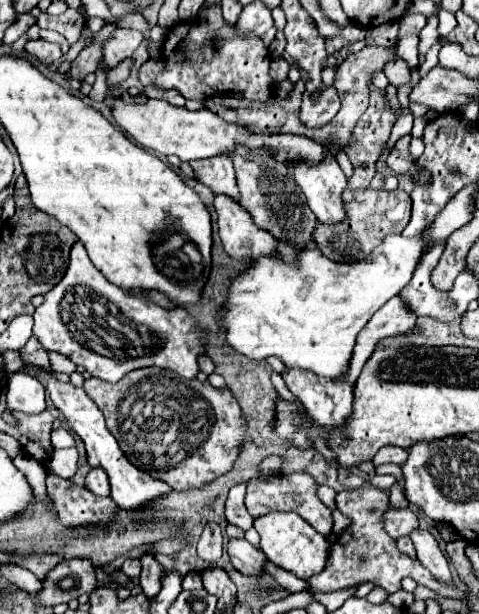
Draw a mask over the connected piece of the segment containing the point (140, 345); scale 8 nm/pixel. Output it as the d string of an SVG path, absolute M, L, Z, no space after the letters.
M80 240L70 250L70 264L64 278L44 296L44 304L38 306L34 312L34 334L48 352L54 350L64 354L74 364L84 366L92 376L98 376L106 382L118 382L124 374L144 366L168 368L184 378L196 378L196 356L204 354L204 342L200 338L200 332L196 330L194 320L182 308L178 308L178 312L164 310L148 298L146 290L132 288L126 292L124 288L118 288L116 284L108 282L108 278L104 278L104 274L100 274L96 266L90 262Z

